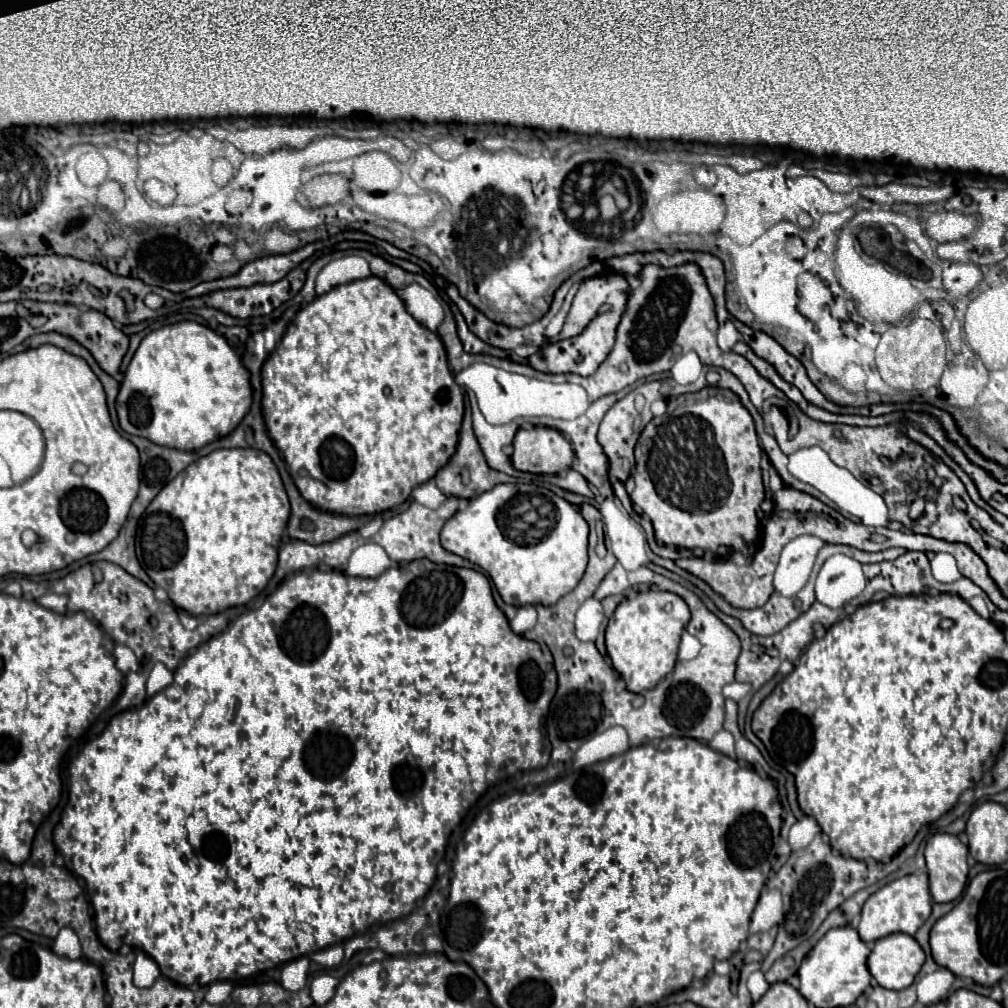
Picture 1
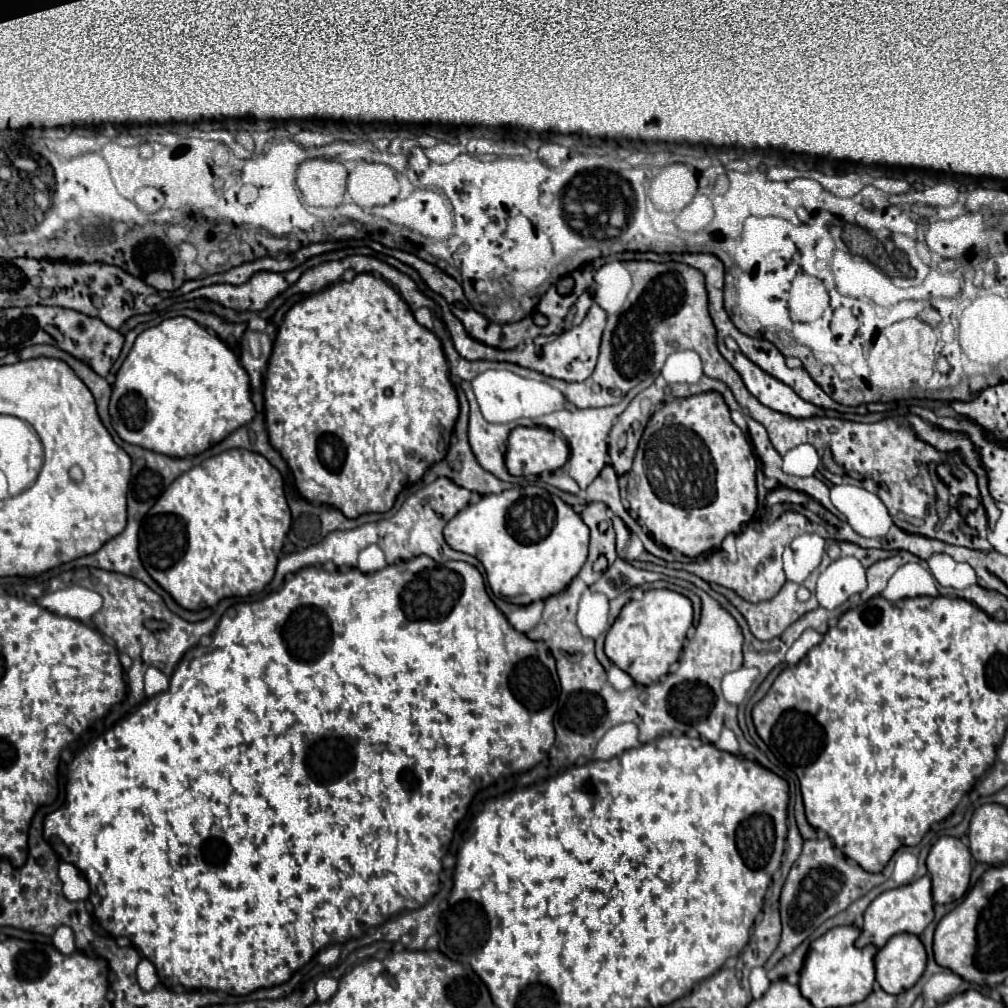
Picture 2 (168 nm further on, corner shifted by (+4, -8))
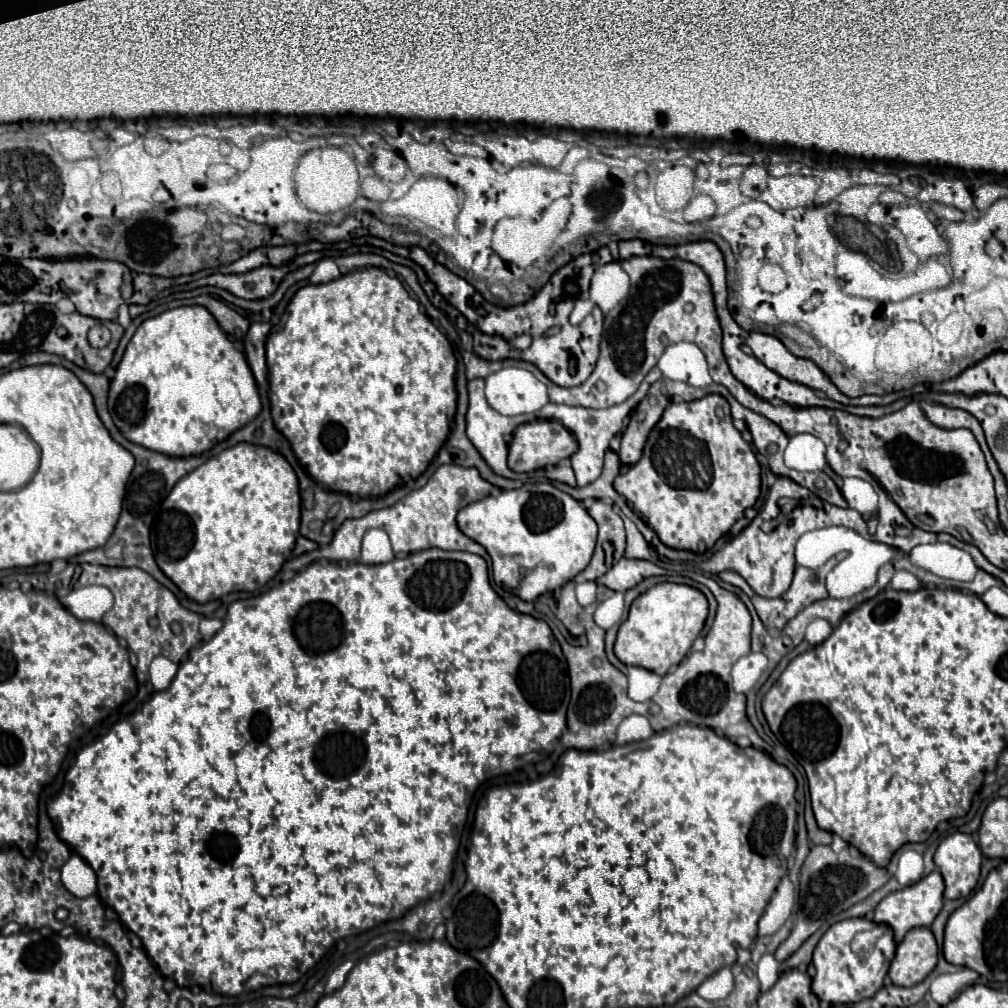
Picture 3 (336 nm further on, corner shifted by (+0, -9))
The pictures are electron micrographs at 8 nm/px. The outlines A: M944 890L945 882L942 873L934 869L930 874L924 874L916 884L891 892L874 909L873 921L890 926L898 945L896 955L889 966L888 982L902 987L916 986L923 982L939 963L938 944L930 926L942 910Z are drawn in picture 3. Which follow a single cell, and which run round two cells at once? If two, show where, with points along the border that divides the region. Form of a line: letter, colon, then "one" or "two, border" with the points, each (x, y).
A: two, border (929, 927), (925, 925), (913, 927), (899, 943)

